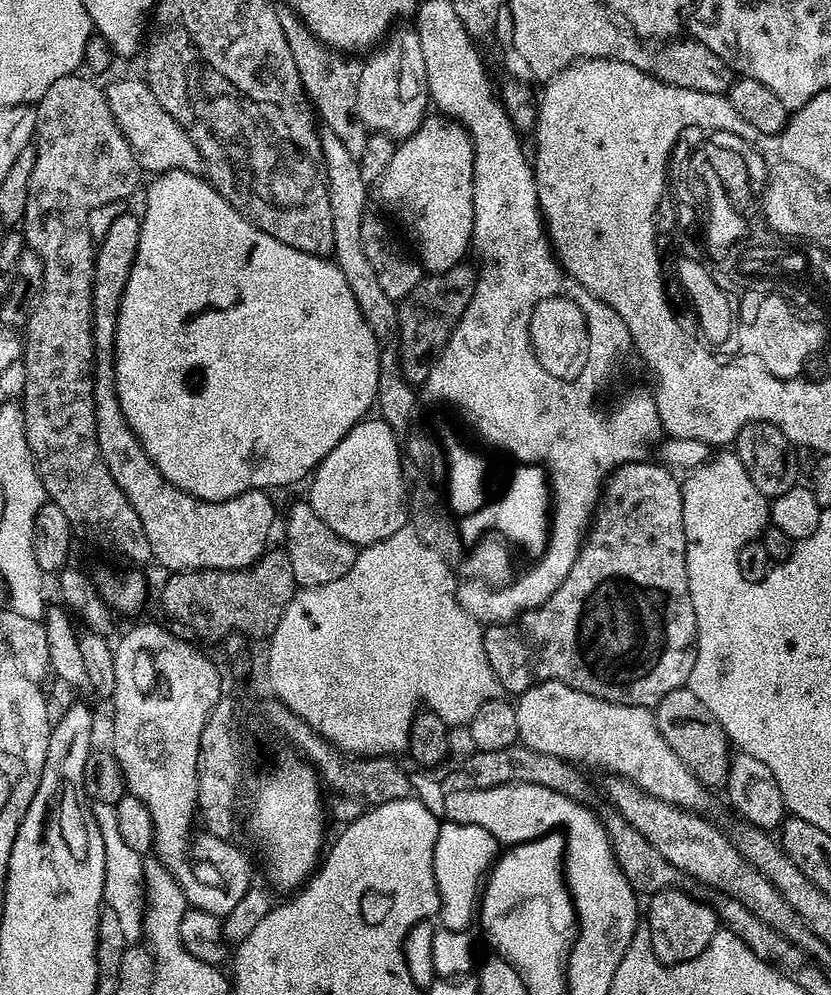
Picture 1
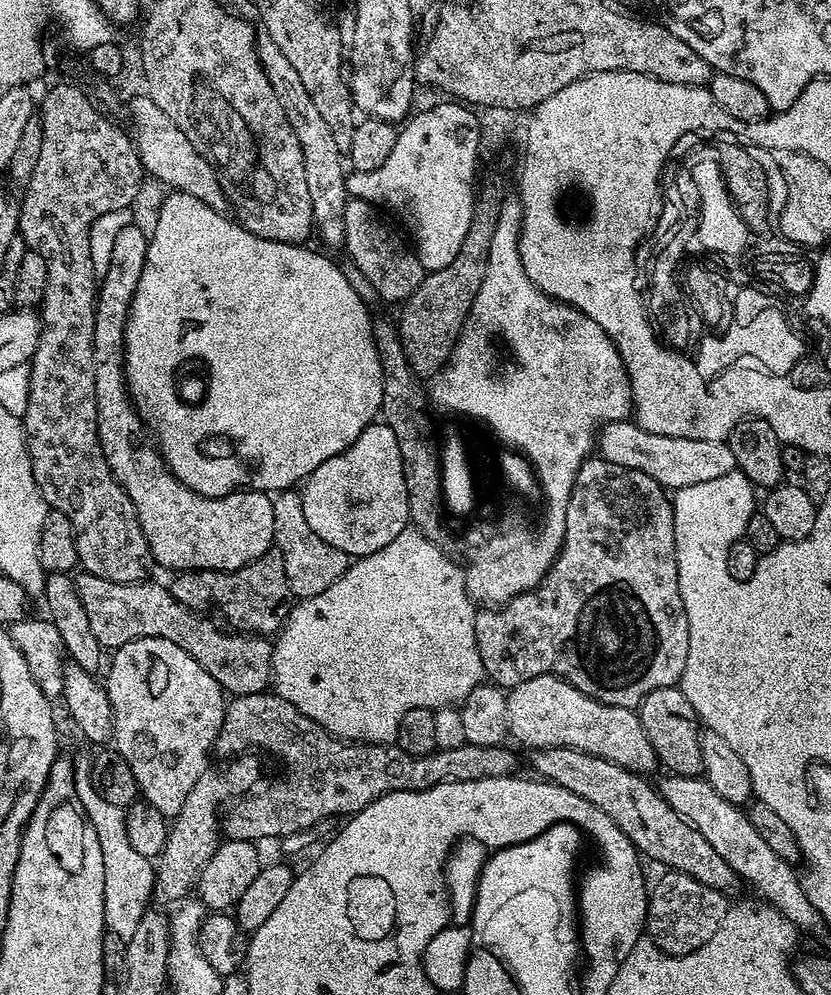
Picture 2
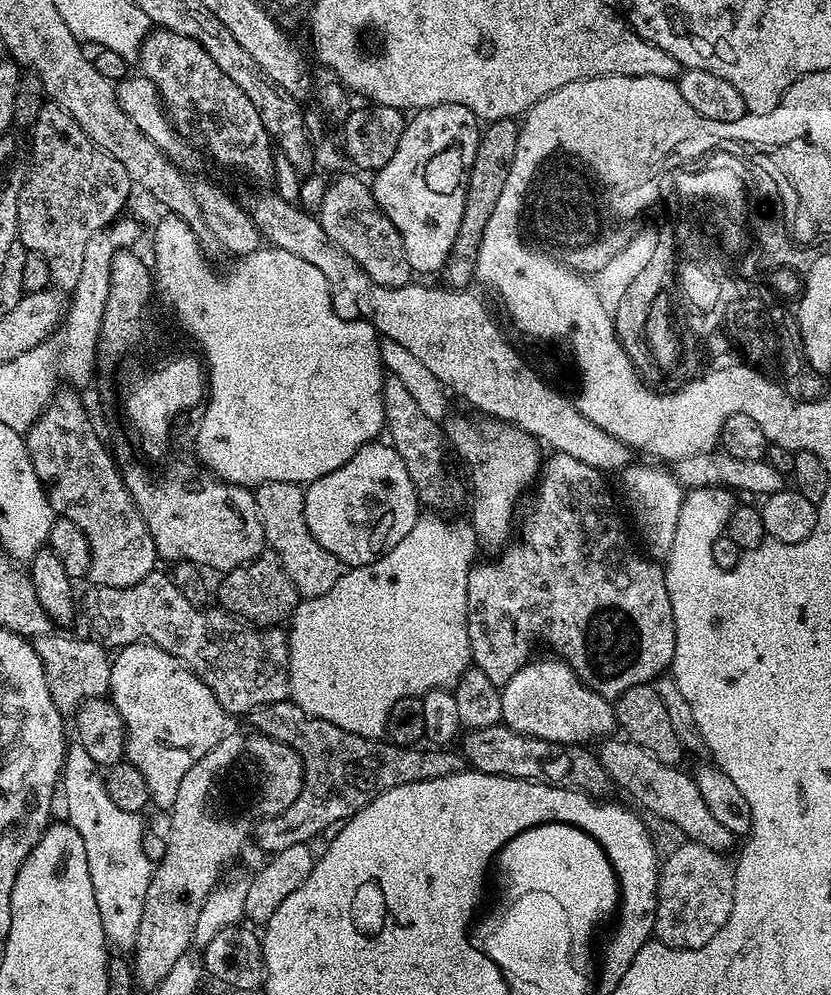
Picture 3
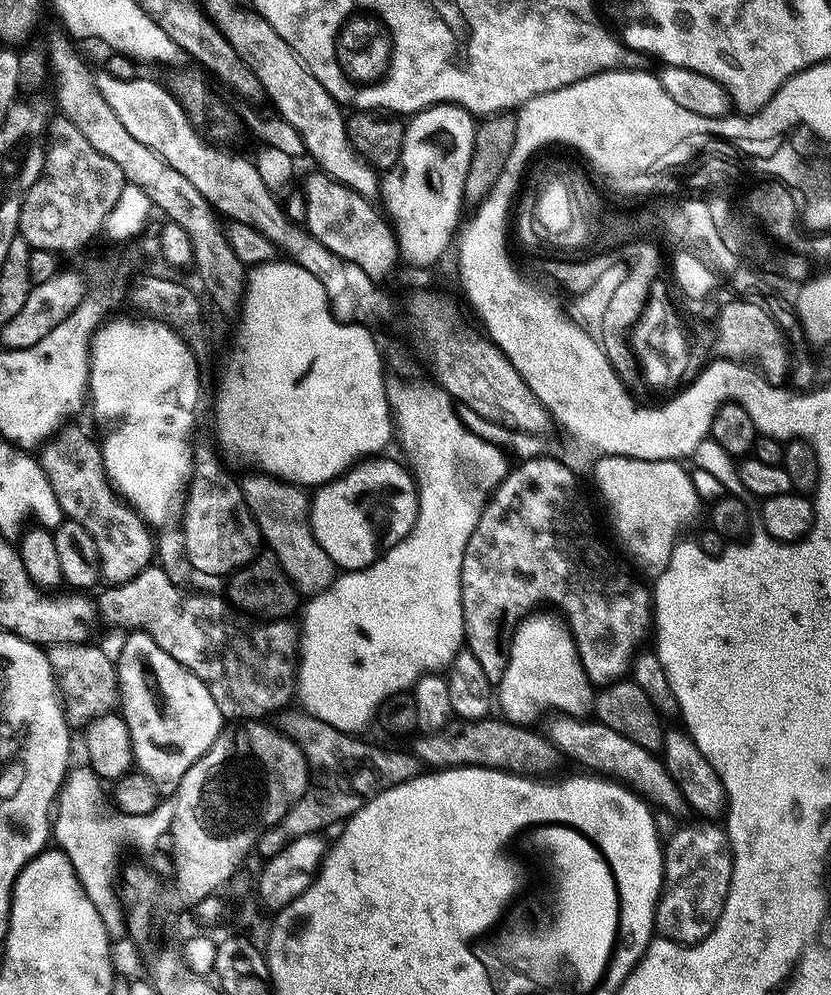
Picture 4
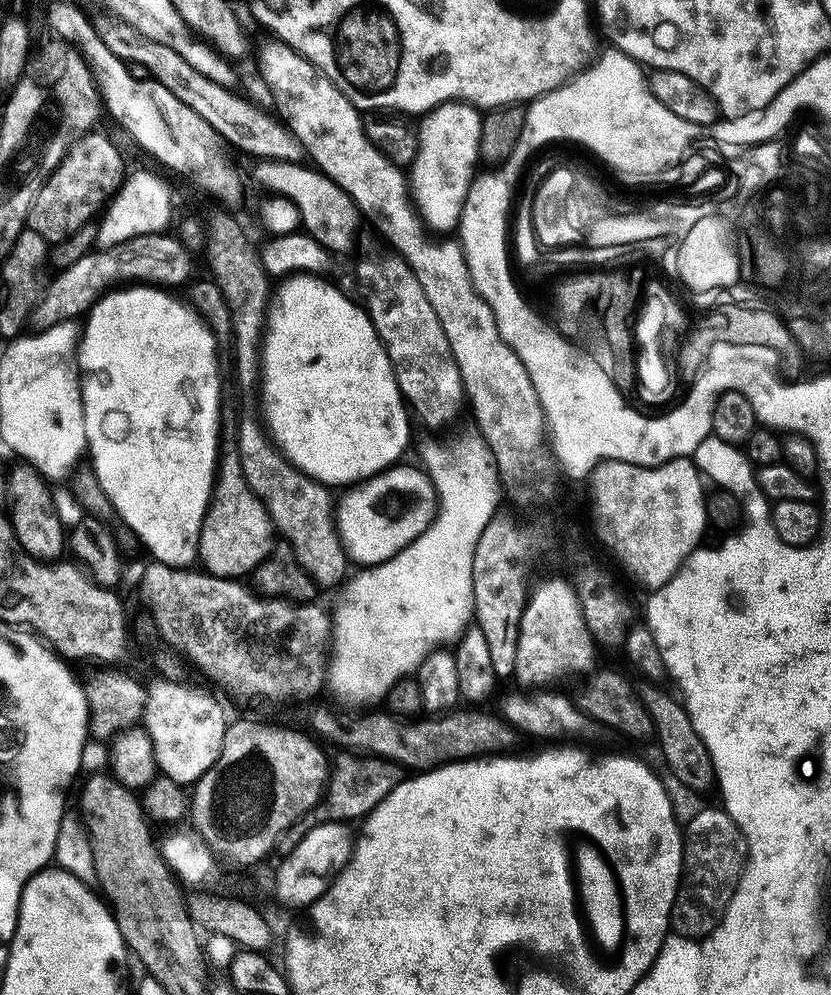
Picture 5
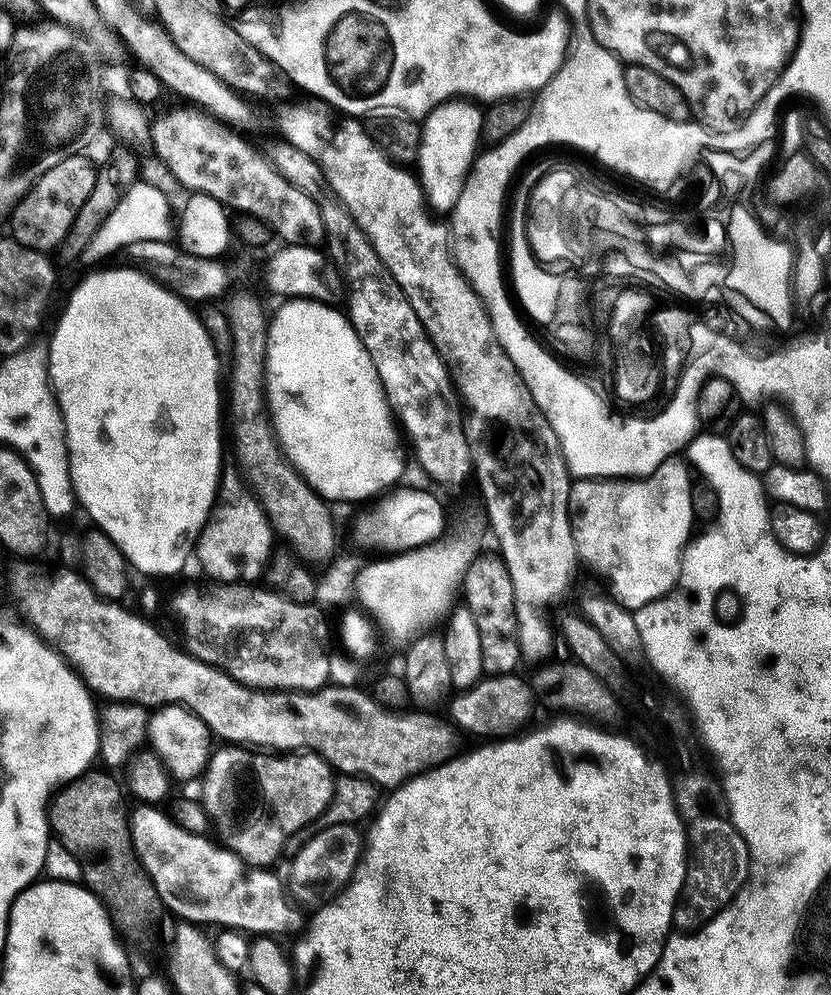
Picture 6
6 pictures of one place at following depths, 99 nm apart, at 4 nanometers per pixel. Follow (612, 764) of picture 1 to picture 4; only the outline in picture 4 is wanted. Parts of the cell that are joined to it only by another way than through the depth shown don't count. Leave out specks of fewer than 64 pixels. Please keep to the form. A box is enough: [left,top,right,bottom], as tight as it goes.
[498,633,594,726]

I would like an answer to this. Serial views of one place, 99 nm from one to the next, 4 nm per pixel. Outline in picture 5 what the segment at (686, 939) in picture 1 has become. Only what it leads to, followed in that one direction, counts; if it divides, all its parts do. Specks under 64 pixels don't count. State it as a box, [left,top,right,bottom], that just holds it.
[671,807,746,938]

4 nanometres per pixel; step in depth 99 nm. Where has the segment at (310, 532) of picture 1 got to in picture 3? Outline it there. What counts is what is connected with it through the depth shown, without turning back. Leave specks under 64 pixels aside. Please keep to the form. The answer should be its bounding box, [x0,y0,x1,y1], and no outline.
[254,482,342,597]

